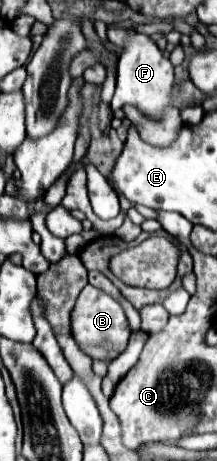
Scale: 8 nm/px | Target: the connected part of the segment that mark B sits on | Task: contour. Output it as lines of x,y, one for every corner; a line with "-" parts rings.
86,285
82,293
78,295
78,301
72,311
72,335
78,343
78,347
90,355
92,359
102,359
102,361
112,361
116,359
128,343
130,329
128,329
128,319
116,299
108,295
106,291
100,291
94,285

